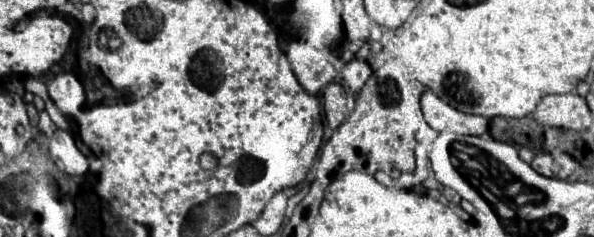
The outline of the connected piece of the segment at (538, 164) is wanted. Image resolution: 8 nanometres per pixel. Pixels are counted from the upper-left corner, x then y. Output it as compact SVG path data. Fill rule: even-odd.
M549 153L535 155L533 161L531 161L531 167L533 167L537 173L549 175L549 177L553 177L553 165L555 165L555 161L553 161L553 157L551 157Z

